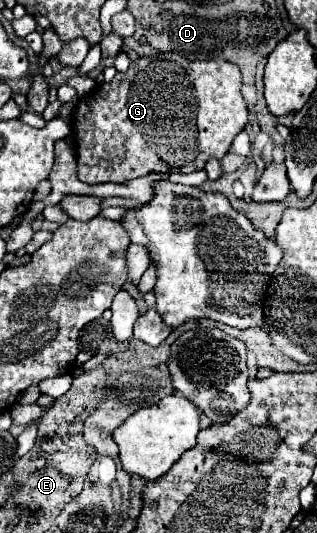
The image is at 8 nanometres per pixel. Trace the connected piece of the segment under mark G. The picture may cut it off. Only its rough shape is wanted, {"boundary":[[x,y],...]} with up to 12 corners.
{"boundary":[[141,56],[71,116],[79,180],[221,160],[247,124],[227,60]]}

